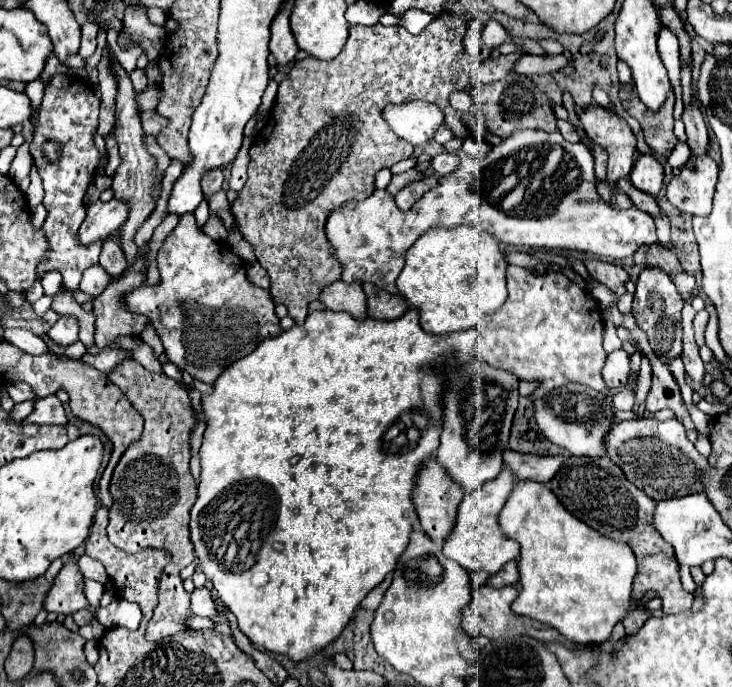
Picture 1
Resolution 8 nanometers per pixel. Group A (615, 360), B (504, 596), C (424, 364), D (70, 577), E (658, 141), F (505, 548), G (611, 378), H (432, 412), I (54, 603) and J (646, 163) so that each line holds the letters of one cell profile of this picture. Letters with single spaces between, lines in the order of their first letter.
A G
B
C H
D I
E
F
J

